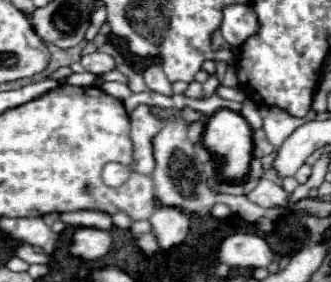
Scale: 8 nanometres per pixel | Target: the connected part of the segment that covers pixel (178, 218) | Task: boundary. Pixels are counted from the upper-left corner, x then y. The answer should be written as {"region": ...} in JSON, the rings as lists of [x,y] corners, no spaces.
{"region":[[[159,206],[149,220],[151,220],[151,232],[157,238],[159,250],[169,250],[181,244],[189,232],[189,216],[179,208]]]}

